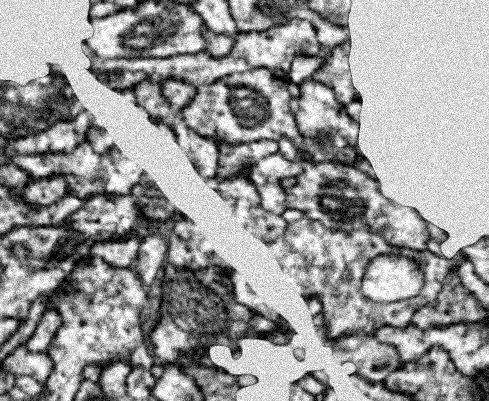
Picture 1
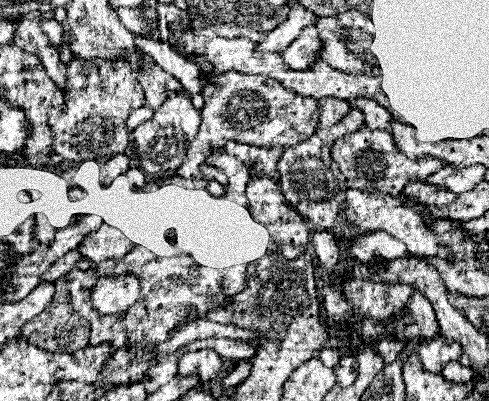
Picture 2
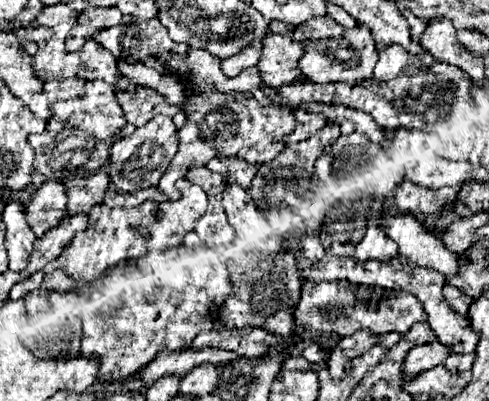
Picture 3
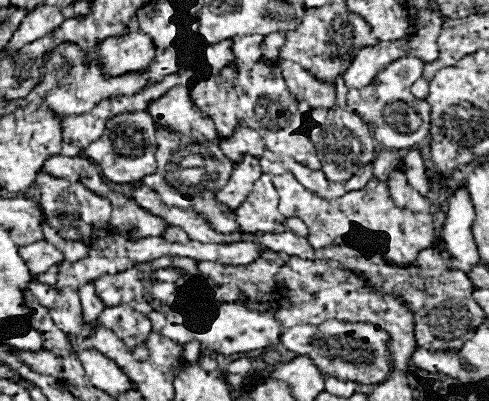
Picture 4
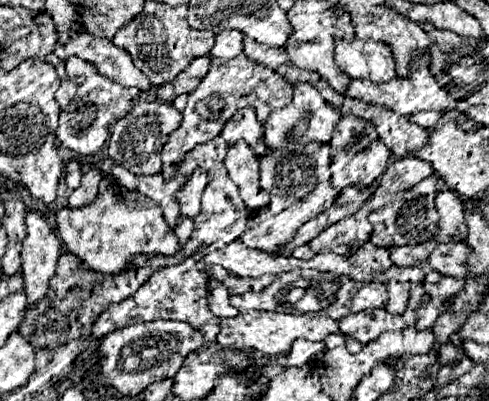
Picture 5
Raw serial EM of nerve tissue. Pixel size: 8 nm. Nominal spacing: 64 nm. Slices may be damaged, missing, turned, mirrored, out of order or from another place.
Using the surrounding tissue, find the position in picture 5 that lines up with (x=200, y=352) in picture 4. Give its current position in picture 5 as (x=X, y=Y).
(x=291, y=346)

